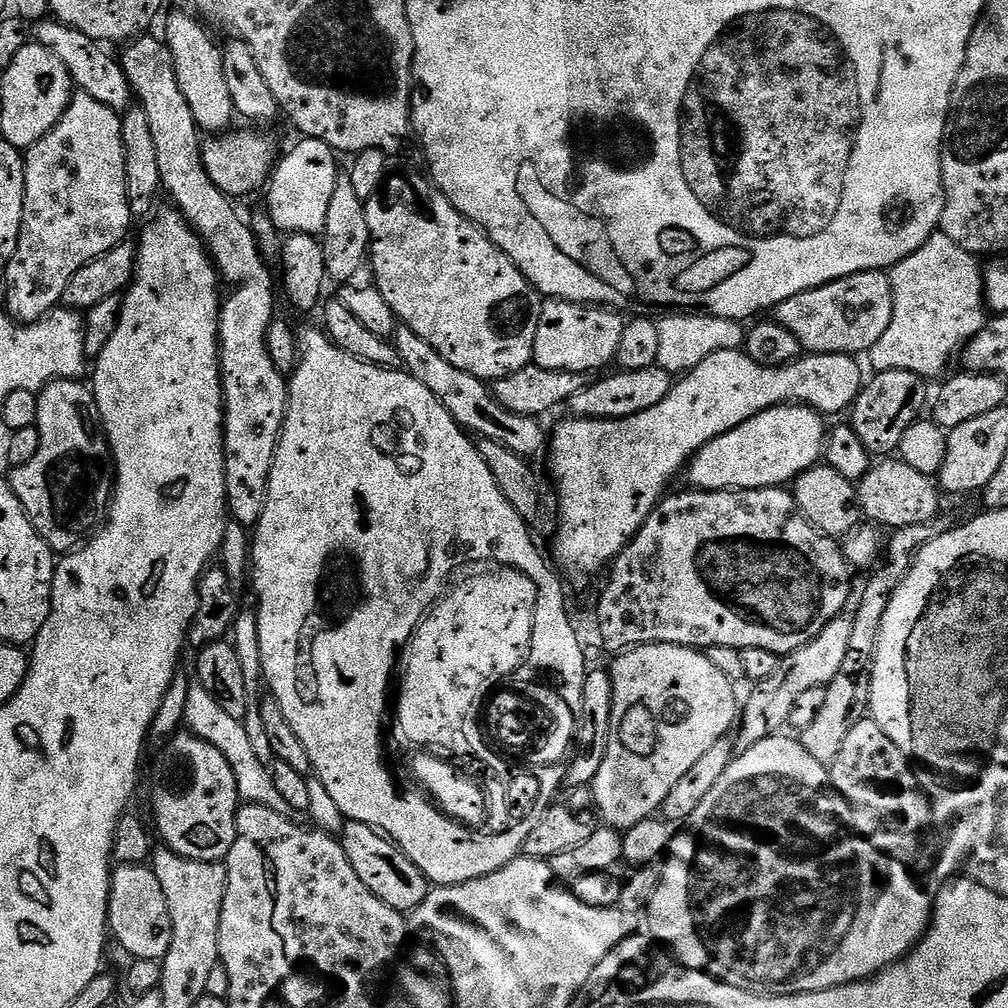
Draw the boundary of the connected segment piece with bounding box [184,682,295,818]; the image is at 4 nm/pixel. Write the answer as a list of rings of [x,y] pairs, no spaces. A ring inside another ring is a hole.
[[[192,682],[188,685],[184,724],[187,725],[193,736],[202,738],[206,743],[214,746],[226,758],[234,772],[236,789],[239,791],[241,801],[265,805],[289,818],[295,815],[293,807],[287,805],[287,801],[283,801],[282,794],[275,789],[269,767],[258,762],[258,758],[255,757],[243,723],[231,718],[222,706],[218,706],[218,702],[214,702],[214,698],[210,698],[210,694],[206,694],[206,690],[199,682]]]

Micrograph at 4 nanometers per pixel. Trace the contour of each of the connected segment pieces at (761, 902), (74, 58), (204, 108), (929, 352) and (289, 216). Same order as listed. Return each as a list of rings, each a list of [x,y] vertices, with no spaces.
[[[784,735],[767,736],[762,742],[743,749],[733,758],[730,766],[726,766],[726,774],[722,774],[722,778],[714,782],[714,790],[710,790],[710,794],[698,802],[698,810],[694,810],[694,814],[690,814],[681,827],[685,828],[673,835],[662,864],[660,884],[654,890],[646,909],[647,931],[651,939],[661,940],[665,944],[663,947],[684,967],[705,972],[723,984],[752,992],[755,996],[796,996],[799,992],[825,992],[859,980],[868,980],[883,972],[889,964],[903,960],[924,937],[928,921],[932,918],[932,900],[916,885],[917,877],[897,860],[882,855],[869,840],[856,833],[849,820],[848,803],[832,785],[829,769],[818,762],[818,758],[806,754],[799,739],[792,737],[791,740]]]
[[[45,18],[39,21],[35,28],[35,43],[50,50],[50,54],[54,54],[54,58],[58,58],[58,62],[66,66],[73,85],[79,91],[90,94],[90,98],[102,102],[102,106],[114,110],[117,114],[123,113],[131,105],[128,103],[133,103],[134,93],[124,76],[124,71],[120,68],[119,59],[115,55],[107,56],[103,52],[105,49],[97,41],[55,18]]]
[[[184,12],[174,13],[165,22],[162,39],[172,55],[174,74],[178,74],[178,86],[182,86],[182,94],[186,94],[186,102],[194,114],[197,128],[208,134],[220,134],[234,120],[230,90],[226,90],[224,53],[221,45],[212,41],[211,34],[207,32],[209,29],[195,15]]]
[[[934,234],[914,254],[891,268],[890,279],[892,317],[886,334],[870,350],[873,369],[906,370],[925,378],[943,377],[949,371],[952,355],[957,355],[986,327],[981,261],[948,236]]]
[[[300,138],[297,141],[281,160],[279,157],[278,163],[272,169],[272,175],[266,185],[266,193],[268,192],[266,215],[281,233],[301,232],[307,236],[319,237],[326,226],[330,198],[334,198],[338,179],[336,173],[338,156],[321,140]]]

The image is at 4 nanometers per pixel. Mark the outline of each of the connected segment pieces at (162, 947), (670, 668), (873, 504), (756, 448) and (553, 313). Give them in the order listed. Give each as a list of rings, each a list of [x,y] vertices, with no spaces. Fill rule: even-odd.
[[[119,865],[113,869],[109,879],[108,924],[111,935],[133,959],[161,961],[166,950],[170,950],[170,906],[166,906],[166,894],[162,894],[151,867]]]
[[[638,644],[621,651],[613,660],[616,661],[613,662],[612,668],[610,667],[612,713],[606,725],[608,744],[603,745],[604,757],[590,787],[601,821],[609,828],[627,830],[633,828],[638,822],[655,817],[664,807],[666,794],[670,794],[670,790],[674,790],[674,786],[678,786],[678,782],[688,773],[690,766],[694,766],[694,762],[698,762],[698,758],[702,758],[702,754],[706,754],[706,750],[710,750],[710,746],[714,746],[714,742],[725,739],[731,728],[733,731],[738,720],[738,700],[736,704],[736,692],[732,689],[735,688],[734,681],[726,678],[726,674],[722,674],[722,670],[718,670],[718,666],[714,666],[714,662],[710,662],[710,658],[703,651],[695,648],[683,648],[677,644]]]
[[[884,458],[873,463],[868,473],[856,484],[861,517],[887,530],[902,526],[922,526],[922,522],[930,522],[935,516],[941,515],[940,496],[941,489],[933,477],[918,474],[918,470],[906,466],[906,462],[899,458]]]
[[[779,404],[777,408],[768,408],[765,412],[760,412],[754,418],[750,418],[746,422],[742,422],[734,430],[730,430],[726,434],[722,434],[718,438],[714,438],[706,446],[702,446],[696,451],[690,463],[686,468],[686,476],[692,479],[691,487],[702,492],[726,492],[729,490],[739,490],[742,488],[779,488],[788,486],[795,481],[796,477],[801,476],[807,468],[815,468],[821,463],[824,455],[824,441],[826,439],[826,427],[824,428],[825,417],[814,411],[813,408],[808,408],[804,404]]]
[[[548,298],[540,305],[538,326],[534,330],[532,358],[535,367],[551,372],[578,372],[592,374],[603,364],[612,364],[616,359],[618,342],[626,323],[619,311],[607,306],[574,304],[570,300]]]

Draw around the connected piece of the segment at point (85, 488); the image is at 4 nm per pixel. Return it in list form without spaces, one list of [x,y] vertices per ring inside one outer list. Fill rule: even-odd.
[[[52,380],[37,395],[38,418],[35,428],[40,435],[38,454],[22,466],[12,468],[12,492],[24,507],[28,521],[56,554],[67,554],[83,545],[103,525],[114,491],[114,468],[110,463],[108,441],[99,431],[92,432],[94,401],[87,383],[80,380]]]

